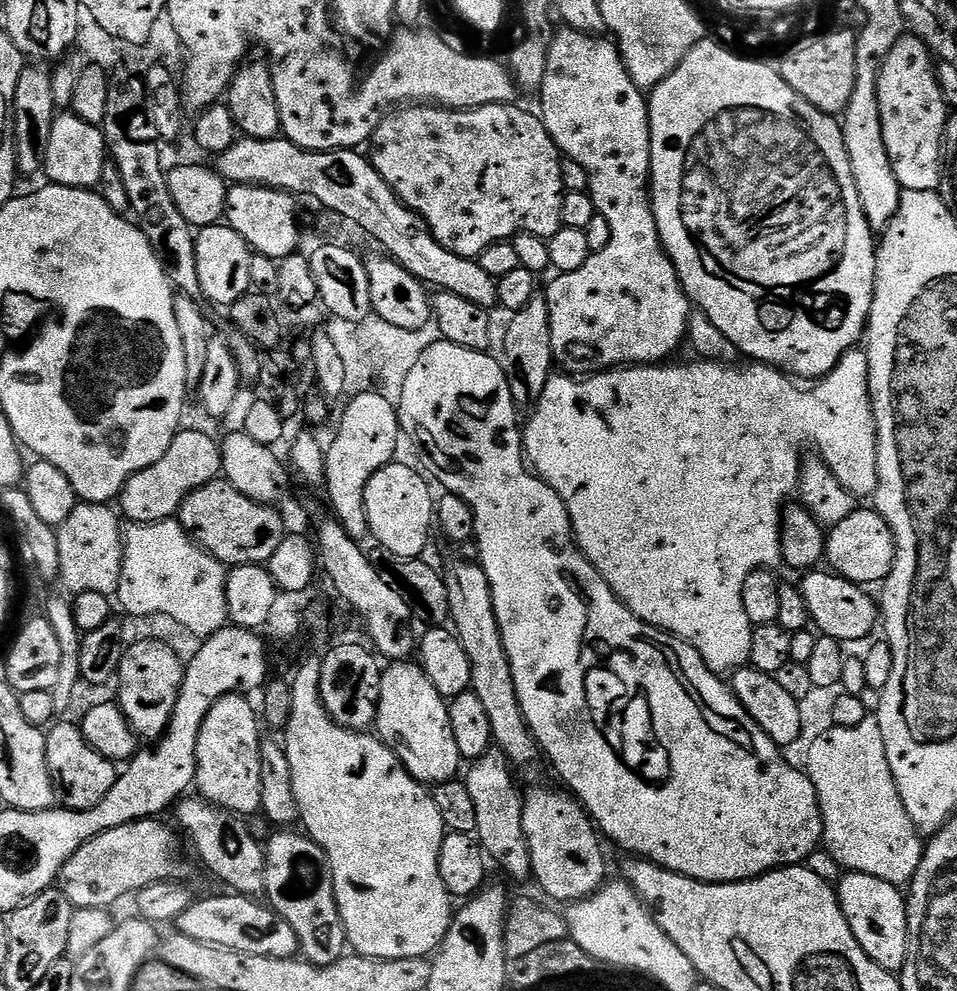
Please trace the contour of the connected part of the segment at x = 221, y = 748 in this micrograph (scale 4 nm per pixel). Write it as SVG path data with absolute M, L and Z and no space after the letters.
M243 695L223 696L212 706L210 714L202 722L202 730L198 734L198 754L196 755L196 782L197 792L207 803L225 808L227 812L235 812L241 818L247 818L260 812L262 802L262 762L260 761L260 742L262 739L261 721L258 712L252 709L251 699Z

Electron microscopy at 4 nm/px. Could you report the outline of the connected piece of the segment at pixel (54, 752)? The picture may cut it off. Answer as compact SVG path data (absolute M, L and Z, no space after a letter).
M56 722L46 732L46 758L48 772L52 776L52 787L56 789L63 807L77 812L98 806L114 786L118 768L113 761L106 759L98 750L86 742L79 723L60 724Z

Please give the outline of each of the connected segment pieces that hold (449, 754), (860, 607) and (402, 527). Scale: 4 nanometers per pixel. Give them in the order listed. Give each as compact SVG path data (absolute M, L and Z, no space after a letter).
M392 662L383 669L380 677L380 701L378 702L378 710L376 711L376 723L374 725L375 731L378 733L379 739L384 741L384 744L392 749L392 753L400 760L401 766L408 771L408 773L419 780L425 786L435 786L438 784L445 784L448 780L457 779L460 764L462 765L462 757L458 754L458 742L454 742L454 730L450 730L450 714L448 713L448 704L445 697L438 694L438 690L434 690L434 682L430 682L430 678L426 678L424 669L416 662Z
M812 570L807 573L804 581L799 581L798 587L805 599L805 608L808 611L815 631L821 637L829 636L839 642L846 640L867 641L872 631L878 628L878 604L875 599L867 596L865 589L858 584L851 584L841 576L831 571Z
M400 463L387 464L370 478L366 486L366 518L371 539L376 539L387 555L414 560L425 555L428 531L434 528L434 495L423 475L420 477L414 469Z

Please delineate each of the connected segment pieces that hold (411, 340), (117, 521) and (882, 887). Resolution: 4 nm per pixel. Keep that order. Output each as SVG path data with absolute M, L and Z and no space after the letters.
M374 314L360 324L347 328L342 318L331 317L327 322L329 324L326 327L326 333L337 347L345 367L346 393L359 393L363 389L364 380L370 379L372 374L378 374L381 384L378 388L380 394L397 406L401 402L402 386L405 385L411 368L411 360L416 359L430 346L436 345L443 339L434 318L428 320L418 331L402 331L398 326L391 326Z
M77 503L70 518L56 528L60 558L58 580L69 588L69 593L89 592L112 598L120 591L124 565L124 528L121 517L110 509L108 504Z
M845 871L835 885L836 897L842 906L842 914L858 938L858 946L882 970L899 974L904 970L908 957L908 901L897 885L882 882L882 878L870 878L870 874Z

